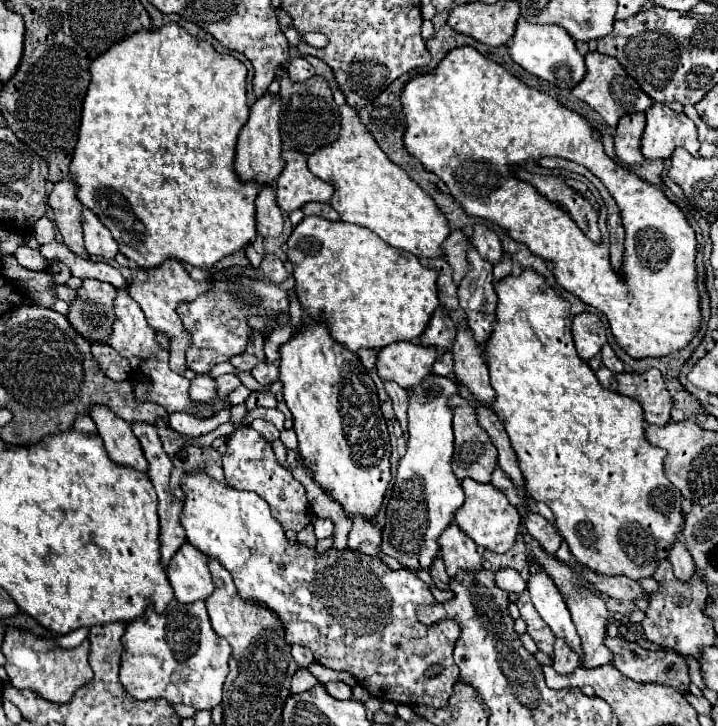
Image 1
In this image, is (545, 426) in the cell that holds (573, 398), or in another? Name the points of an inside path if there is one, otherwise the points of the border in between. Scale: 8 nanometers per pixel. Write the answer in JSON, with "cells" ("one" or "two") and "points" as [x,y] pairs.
{"cells":"one","points":[[558,410],[549,430]]}

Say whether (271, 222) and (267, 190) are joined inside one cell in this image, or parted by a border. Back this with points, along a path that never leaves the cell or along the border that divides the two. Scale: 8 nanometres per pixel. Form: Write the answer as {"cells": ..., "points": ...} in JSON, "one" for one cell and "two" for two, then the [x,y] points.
{"cells":"one","points":[[266,219]]}

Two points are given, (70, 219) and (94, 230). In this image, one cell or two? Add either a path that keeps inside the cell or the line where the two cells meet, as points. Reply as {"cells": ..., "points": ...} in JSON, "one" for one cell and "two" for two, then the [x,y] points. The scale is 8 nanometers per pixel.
{"cells":"two","points":[[83,208],[81,214],[81,222],[83,227],[84,245],[86,251],[91,256]]}

